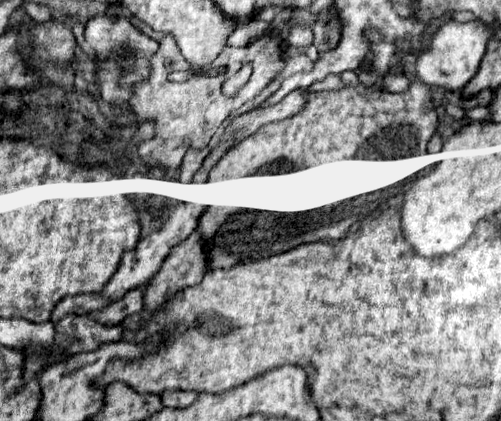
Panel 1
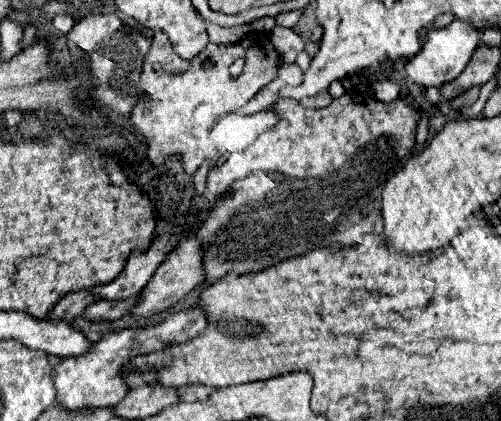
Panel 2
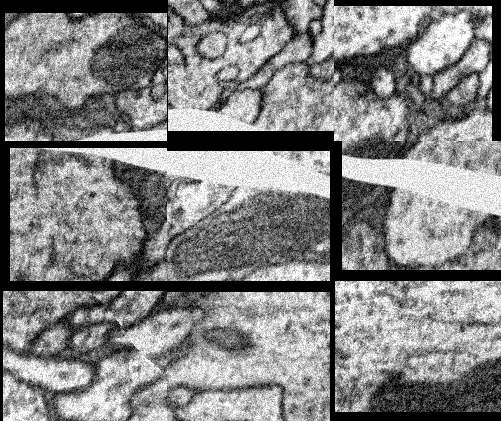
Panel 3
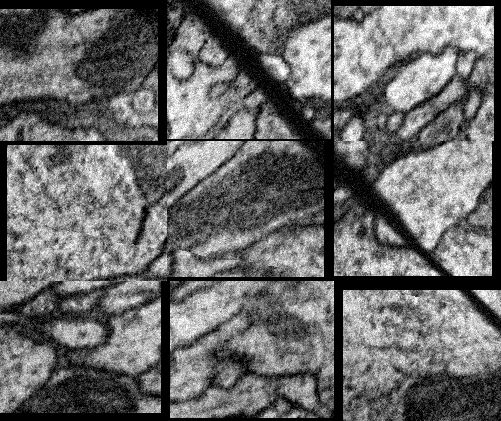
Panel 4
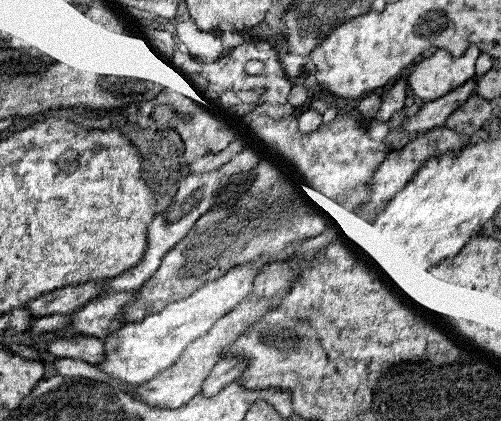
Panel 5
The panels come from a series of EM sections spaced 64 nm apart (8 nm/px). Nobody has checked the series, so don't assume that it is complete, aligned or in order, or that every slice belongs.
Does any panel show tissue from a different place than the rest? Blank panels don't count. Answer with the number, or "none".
none

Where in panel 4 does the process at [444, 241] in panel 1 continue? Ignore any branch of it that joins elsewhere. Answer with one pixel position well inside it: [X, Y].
[426, 192]

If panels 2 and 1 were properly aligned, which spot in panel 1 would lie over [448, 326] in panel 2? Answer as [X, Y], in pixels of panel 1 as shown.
[437, 334]

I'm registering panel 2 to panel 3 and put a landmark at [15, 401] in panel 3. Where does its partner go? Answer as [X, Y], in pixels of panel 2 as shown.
[23, 368]

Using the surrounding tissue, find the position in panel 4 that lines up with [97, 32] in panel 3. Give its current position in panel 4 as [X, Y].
[91, 31]

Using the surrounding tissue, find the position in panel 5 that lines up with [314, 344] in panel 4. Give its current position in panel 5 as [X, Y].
[296, 349]

